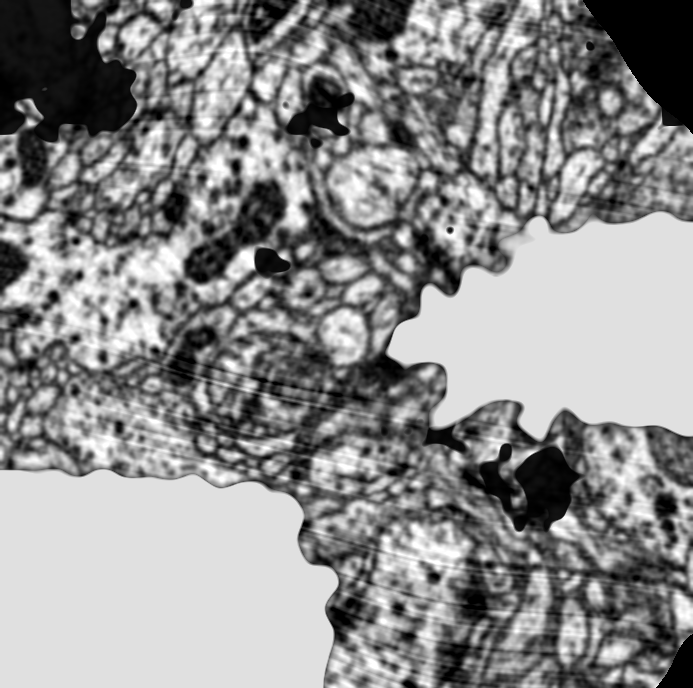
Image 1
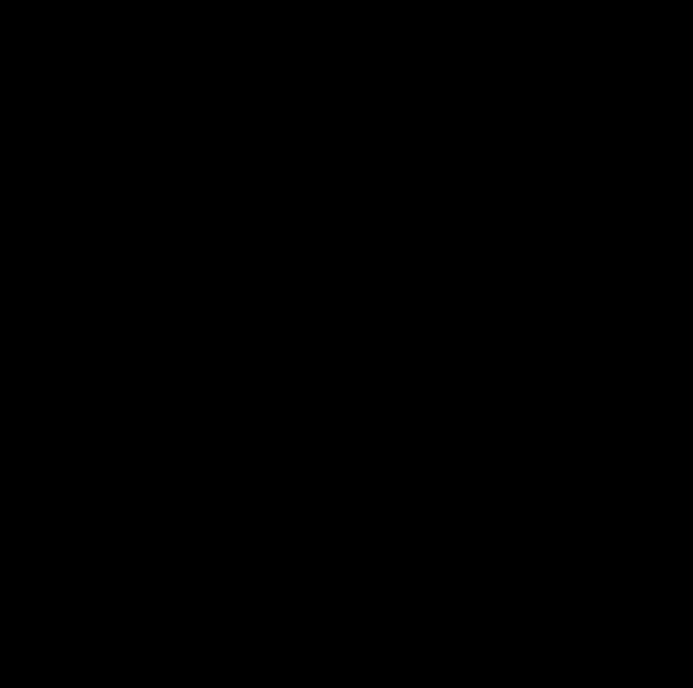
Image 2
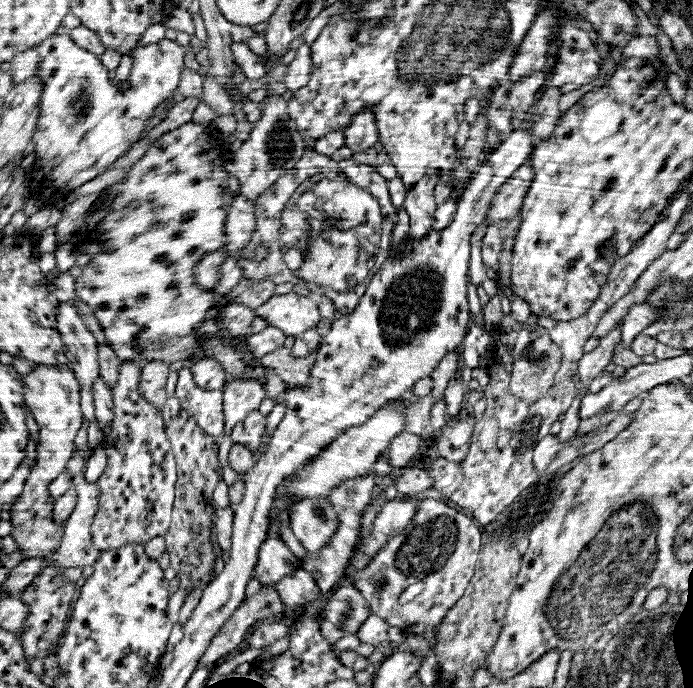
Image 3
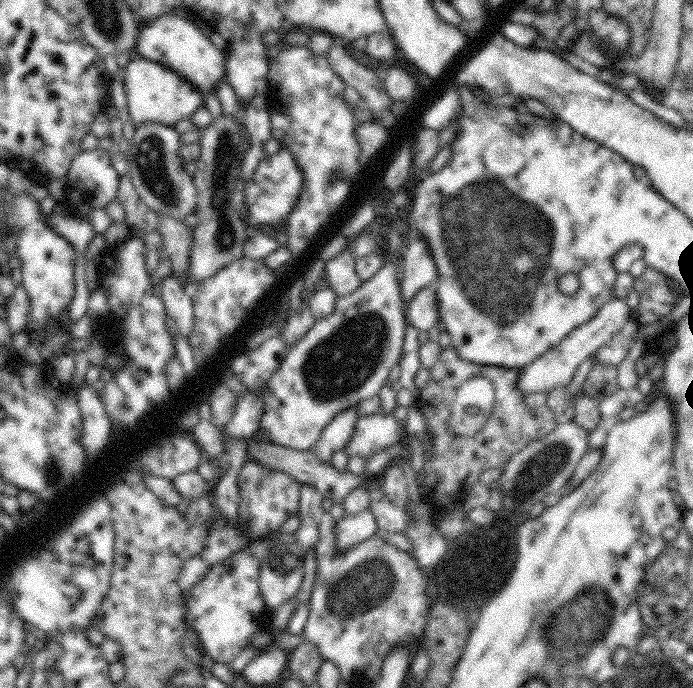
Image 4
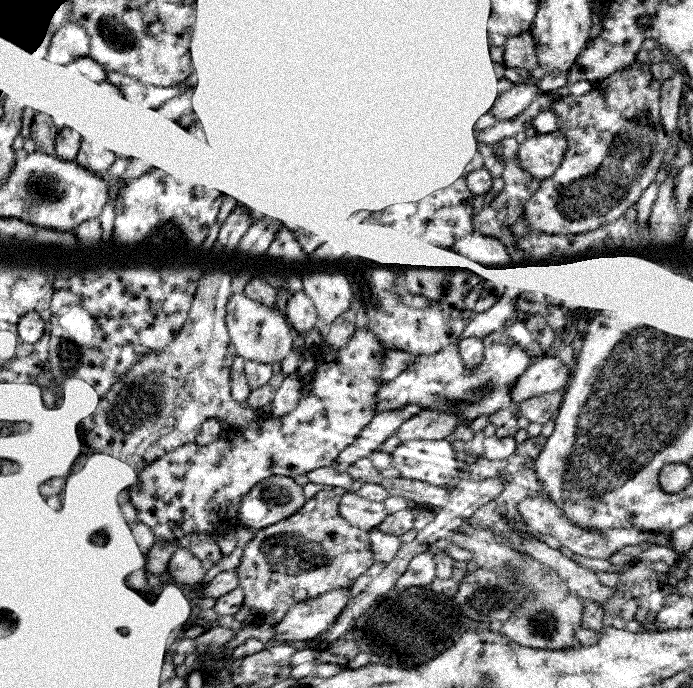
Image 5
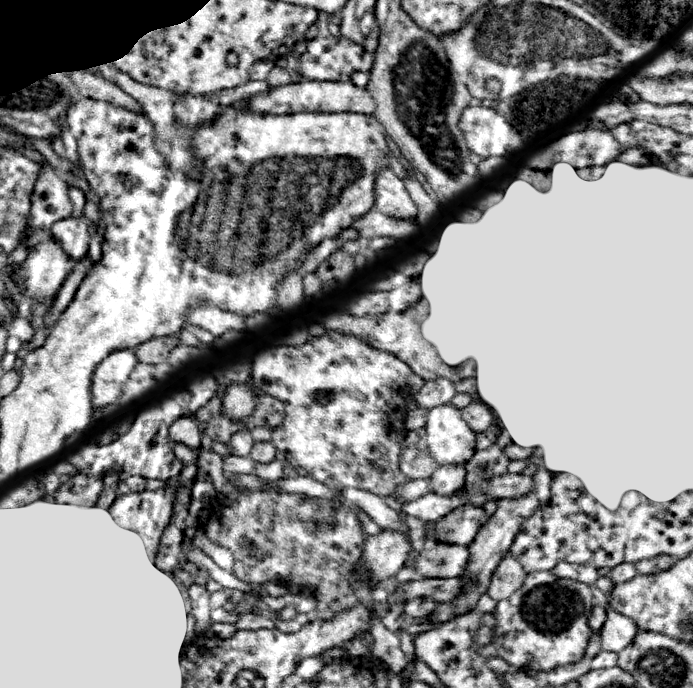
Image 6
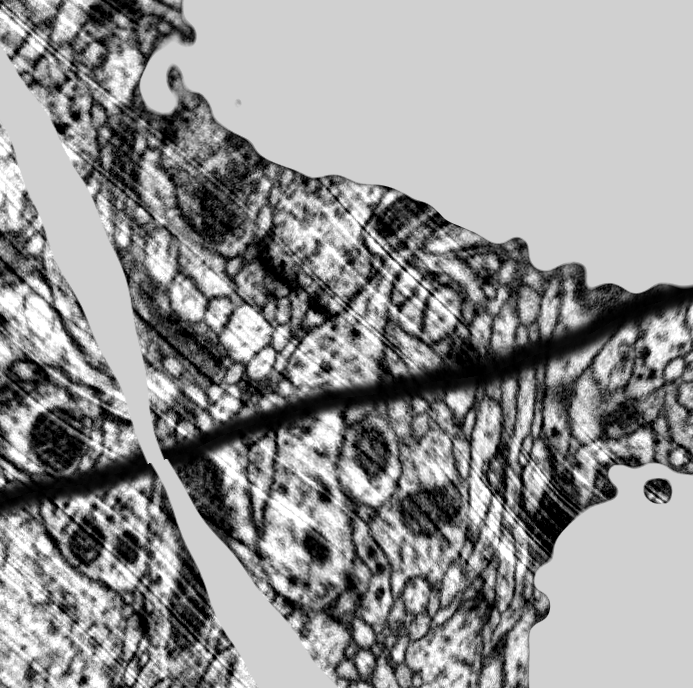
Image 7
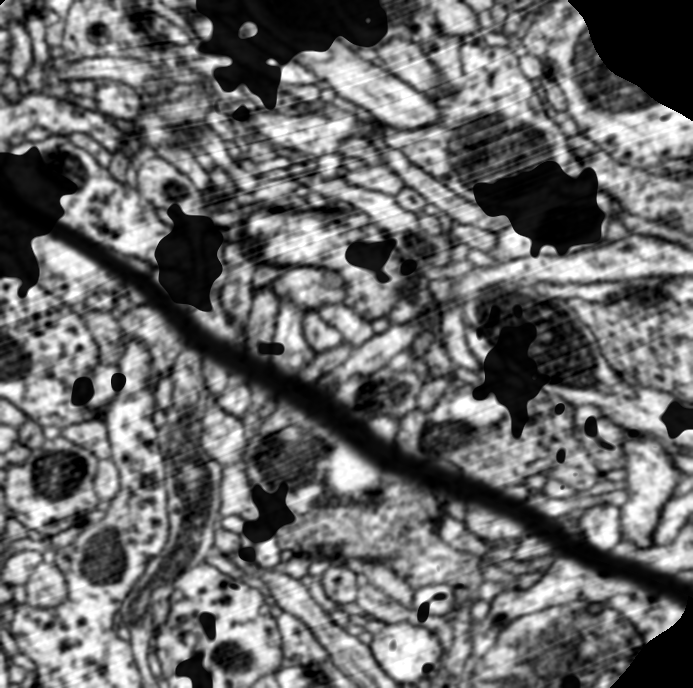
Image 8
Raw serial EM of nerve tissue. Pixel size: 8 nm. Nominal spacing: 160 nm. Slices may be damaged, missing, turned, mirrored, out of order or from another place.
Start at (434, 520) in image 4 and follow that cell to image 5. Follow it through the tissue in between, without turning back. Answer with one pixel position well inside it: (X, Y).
(518, 472)

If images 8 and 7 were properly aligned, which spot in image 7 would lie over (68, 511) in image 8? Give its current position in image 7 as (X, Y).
(24, 414)

